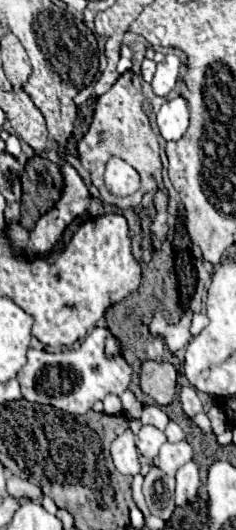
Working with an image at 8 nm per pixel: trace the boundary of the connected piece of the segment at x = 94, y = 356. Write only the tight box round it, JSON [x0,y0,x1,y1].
[18,327,132,415]

